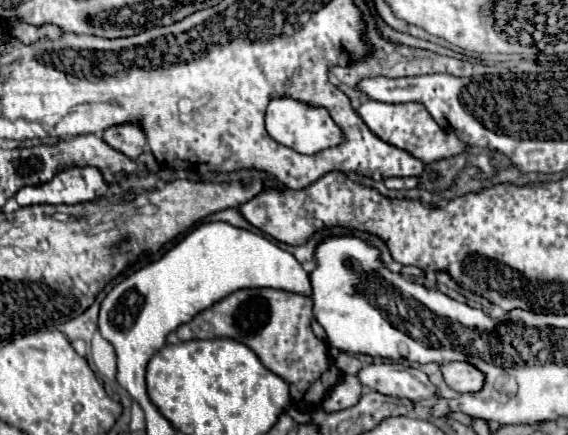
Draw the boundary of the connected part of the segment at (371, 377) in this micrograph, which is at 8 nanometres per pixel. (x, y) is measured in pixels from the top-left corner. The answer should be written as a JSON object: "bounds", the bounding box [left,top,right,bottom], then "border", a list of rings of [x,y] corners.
{"bounds":[358,364,438,402],"border":[[[370,364],[358,372],[358,380],[386,396],[410,398],[412,402],[424,398],[438,398],[436,386],[422,370],[402,364]]]}

